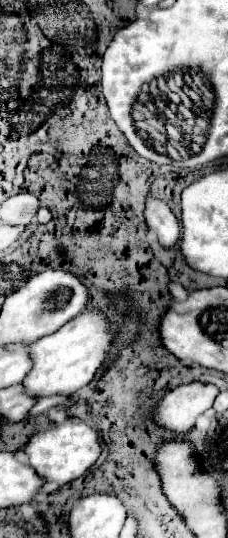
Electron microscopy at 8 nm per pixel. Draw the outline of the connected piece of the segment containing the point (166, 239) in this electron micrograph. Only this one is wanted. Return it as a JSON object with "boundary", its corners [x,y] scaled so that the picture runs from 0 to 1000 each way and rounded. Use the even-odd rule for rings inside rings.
{"boundary":[[[654,368],[636,387],[636,409],[654,428],[689,435],[689,446],[715,461],[750,461],[785,450],[785,439],[794,439],[785,409],[759,401],[759,394],[724,375],[689,368]]]}

